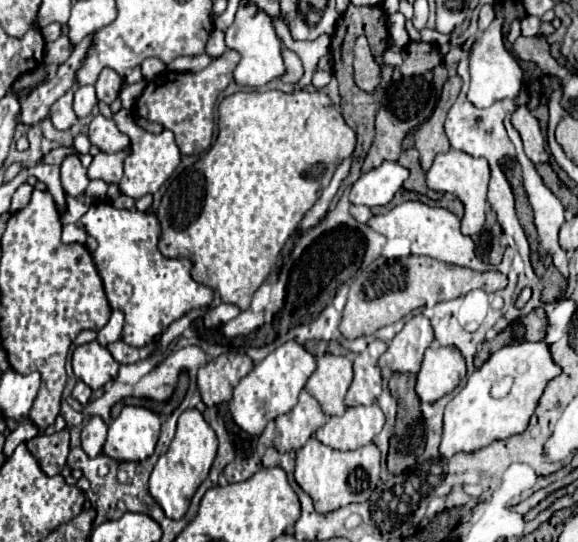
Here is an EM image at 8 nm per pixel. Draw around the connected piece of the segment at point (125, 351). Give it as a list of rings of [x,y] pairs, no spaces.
[[[118,340],[118,342],[108,344],[108,350],[110,350],[110,354],[114,356],[116,362],[120,362],[120,364],[134,364],[134,362],[146,360],[150,356],[150,352],[154,350],[154,344],[150,344],[146,348],[130,348],[124,340]]]

